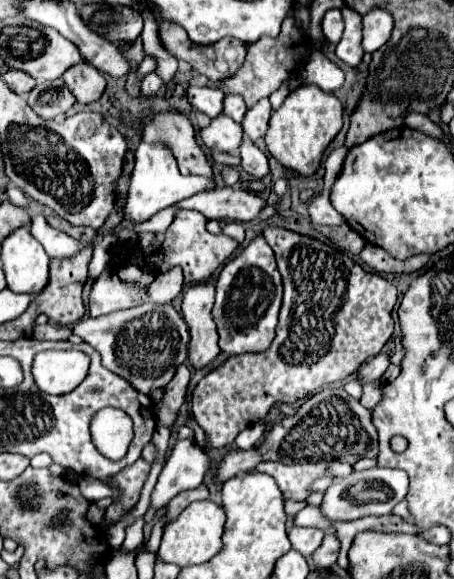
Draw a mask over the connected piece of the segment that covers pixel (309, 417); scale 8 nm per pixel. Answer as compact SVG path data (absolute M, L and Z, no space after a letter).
M342 386L324 388L318 394L310 396L294 416L284 418L282 422L274 424L264 436L264 442L254 446L252 450L234 450L230 452L218 466L216 478L226 482L228 478L254 470L260 462L276 460L284 464L300 462L348 462L354 464L360 458L376 458L378 454L378 434L372 424L370 410L360 404L360 400L352 398L344 392Z

